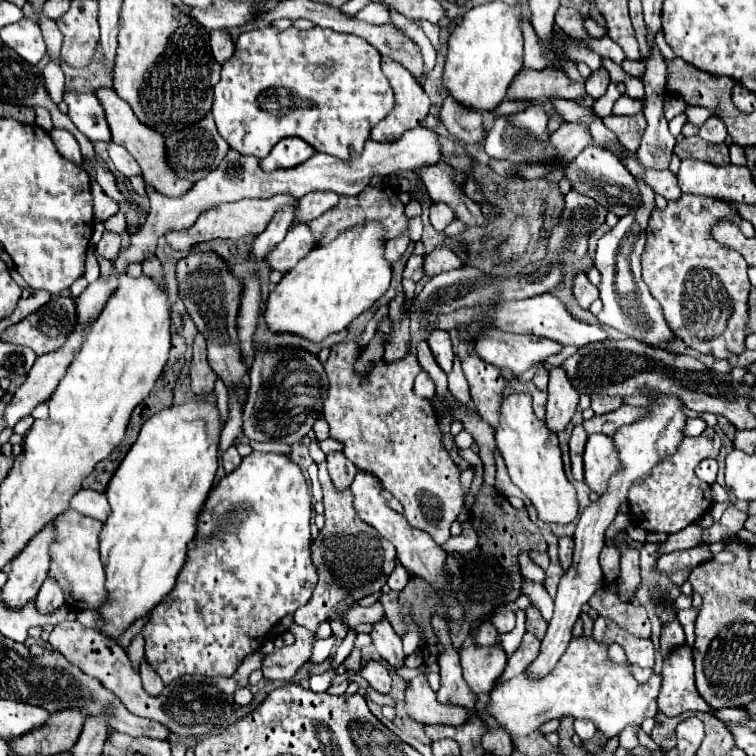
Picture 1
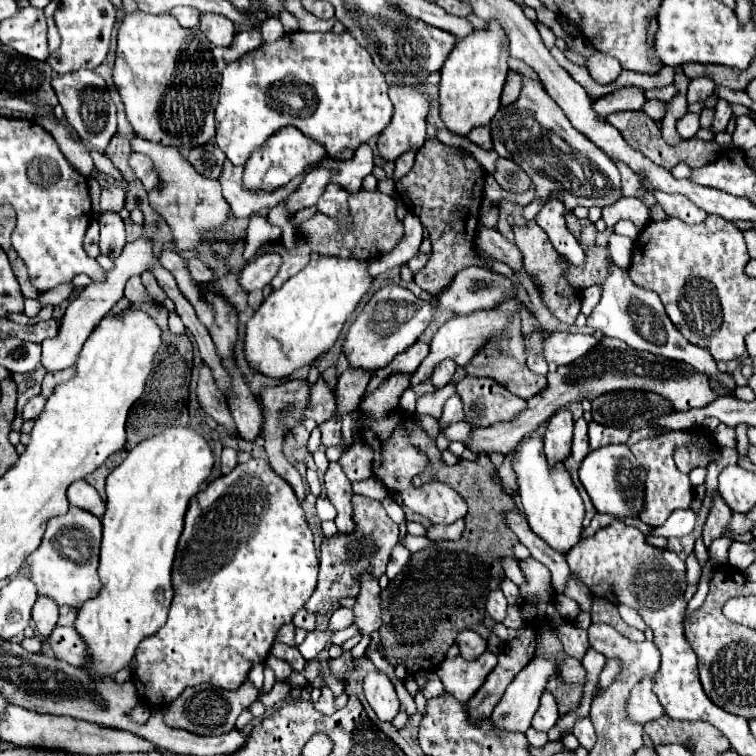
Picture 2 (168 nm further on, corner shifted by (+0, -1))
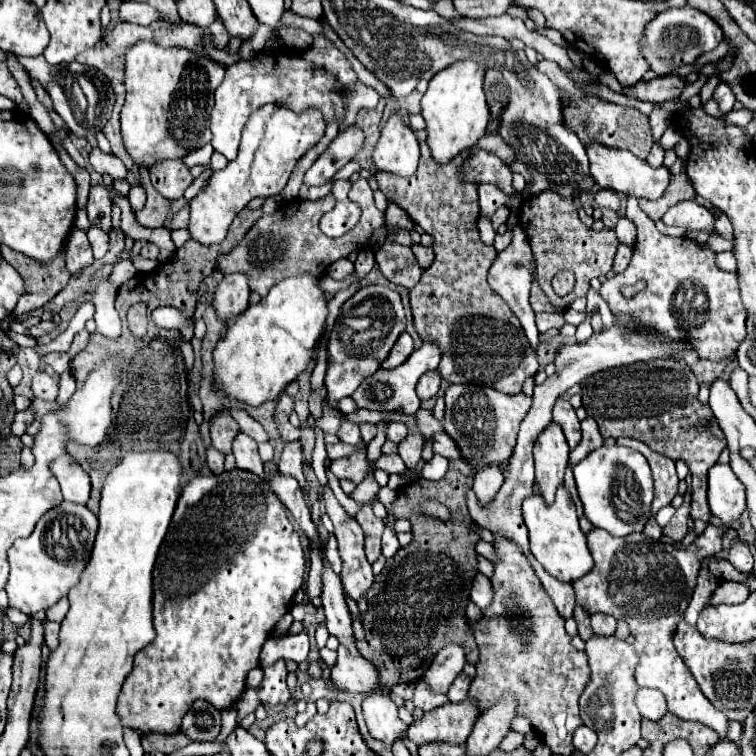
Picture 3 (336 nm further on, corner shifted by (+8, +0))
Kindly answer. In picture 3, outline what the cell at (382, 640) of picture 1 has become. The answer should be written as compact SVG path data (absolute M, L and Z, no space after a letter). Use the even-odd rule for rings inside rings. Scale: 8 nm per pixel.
M326 487L322 493L322 501L326 507L328 517L334 523L334 535L338 539L338 551L344 563L342 569L342 585L344 593L350 595L354 601L364 597L372 585L372 567L364 555L364 533L362 527L352 519L338 499L334 497L332 489Z

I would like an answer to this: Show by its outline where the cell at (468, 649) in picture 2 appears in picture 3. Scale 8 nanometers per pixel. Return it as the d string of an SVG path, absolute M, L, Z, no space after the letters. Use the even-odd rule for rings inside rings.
M450 643L446 645L432 661L432 665L422 675L422 681L434 691L434 693L446 693L456 679L456 675L462 671L466 663L464 649Z

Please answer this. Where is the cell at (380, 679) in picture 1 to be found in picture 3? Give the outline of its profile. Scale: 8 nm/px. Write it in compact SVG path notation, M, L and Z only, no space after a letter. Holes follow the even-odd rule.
M368 695L362 709L366 727L376 741L392 745L394 741L402 739L411 754L418 753L418 747L408 739L408 725L398 717L398 707L390 695Z

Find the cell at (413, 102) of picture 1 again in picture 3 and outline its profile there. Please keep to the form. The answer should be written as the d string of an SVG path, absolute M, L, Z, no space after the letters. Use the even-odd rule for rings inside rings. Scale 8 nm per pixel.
M394 113L384 125L372 155L376 169L400 177L410 177L418 167L418 157L420 149L412 129Z

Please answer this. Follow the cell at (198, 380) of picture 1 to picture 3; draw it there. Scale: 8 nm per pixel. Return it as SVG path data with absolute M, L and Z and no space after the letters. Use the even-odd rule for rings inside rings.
M222 411L218 417L210 421L210 433L212 433L212 447L228 455L232 451L232 441L240 433L238 423L228 415L228 411Z

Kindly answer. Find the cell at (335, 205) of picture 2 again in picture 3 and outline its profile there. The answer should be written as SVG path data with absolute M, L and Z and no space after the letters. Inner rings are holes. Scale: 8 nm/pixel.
M336 181L332 187L332 195L336 197L336 207L320 219L320 229L328 237L344 235L360 219L360 213L362 213L360 205L348 199L350 187L352 187L350 181Z

